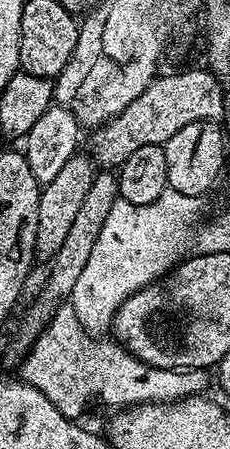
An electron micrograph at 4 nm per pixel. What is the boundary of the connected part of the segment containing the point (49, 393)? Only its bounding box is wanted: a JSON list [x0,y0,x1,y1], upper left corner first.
[20,304,211,420]

